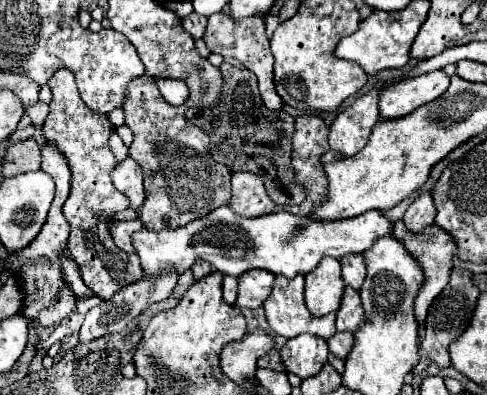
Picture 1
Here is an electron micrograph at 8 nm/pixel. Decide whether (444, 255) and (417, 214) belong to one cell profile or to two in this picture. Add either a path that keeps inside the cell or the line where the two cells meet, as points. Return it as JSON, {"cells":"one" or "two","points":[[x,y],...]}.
{"cells":"two","points":[[403,219],[405,226],[408,227],[408,229],[411,232],[420,232],[422,231],[422,229],[425,229],[428,225],[435,224]]}

